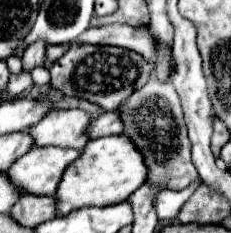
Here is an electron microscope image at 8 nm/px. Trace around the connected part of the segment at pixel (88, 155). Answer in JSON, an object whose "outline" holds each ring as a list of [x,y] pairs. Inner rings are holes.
{"outline":[[[111,135],[89,141],[89,147],[83,147],[81,157],[69,165],[69,171],[65,171],[59,189],[55,193],[57,197],[57,211],[59,215],[67,215],[73,209],[91,207],[91,205],[115,205],[125,201],[137,187],[141,187],[147,181],[149,169],[145,167],[141,151],[133,147],[131,139],[125,139],[125,135]]]}

